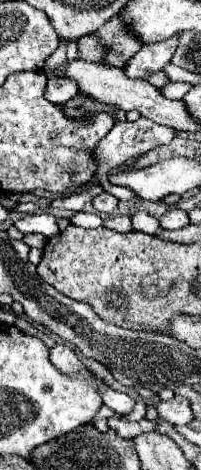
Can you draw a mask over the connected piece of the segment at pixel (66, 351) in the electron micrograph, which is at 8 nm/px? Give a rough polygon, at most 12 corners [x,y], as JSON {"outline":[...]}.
{"outline":[[67,344],[51,348],[51,362],[65,374],[81,370],[81,360]]}

